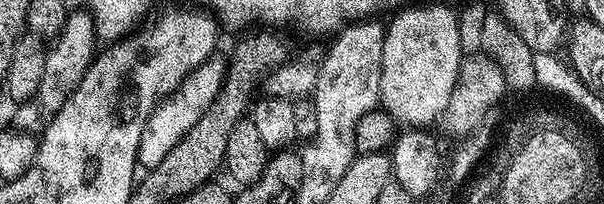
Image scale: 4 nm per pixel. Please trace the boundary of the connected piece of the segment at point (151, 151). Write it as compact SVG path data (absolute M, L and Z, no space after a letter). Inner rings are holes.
M218 53L211 55L182 82L173 95L159 103L158 108L151 113L138 146L139 168L149 169L160 165L160 161L164 161L164 157L168 157L170 150L182 140L184 133L188 133L188 129L192 129L192 125L200 121L204 109L208 109L208 105L216 97L225 75L226 63L220 55Z

